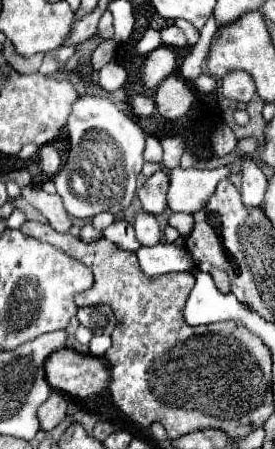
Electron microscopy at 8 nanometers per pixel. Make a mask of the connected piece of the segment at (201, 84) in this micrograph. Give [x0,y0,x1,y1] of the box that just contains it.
[193,74,217,93]

